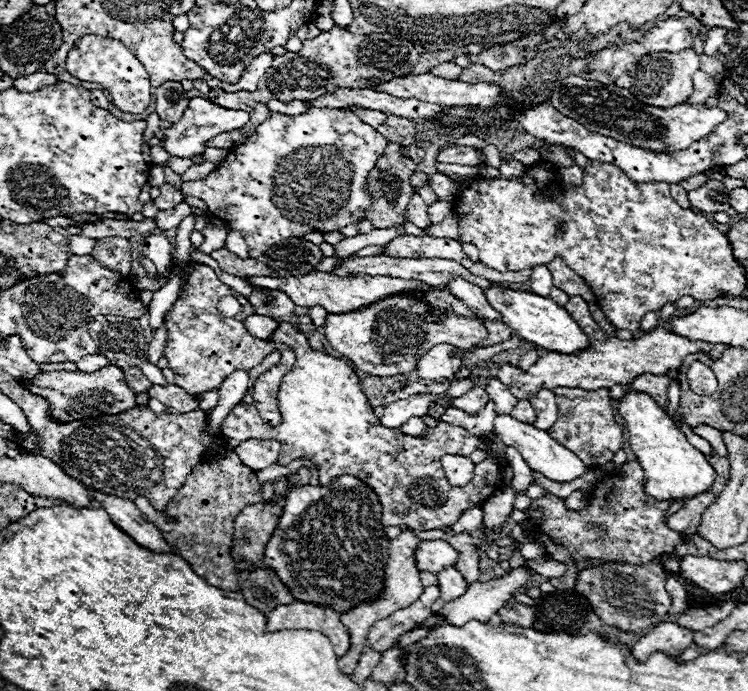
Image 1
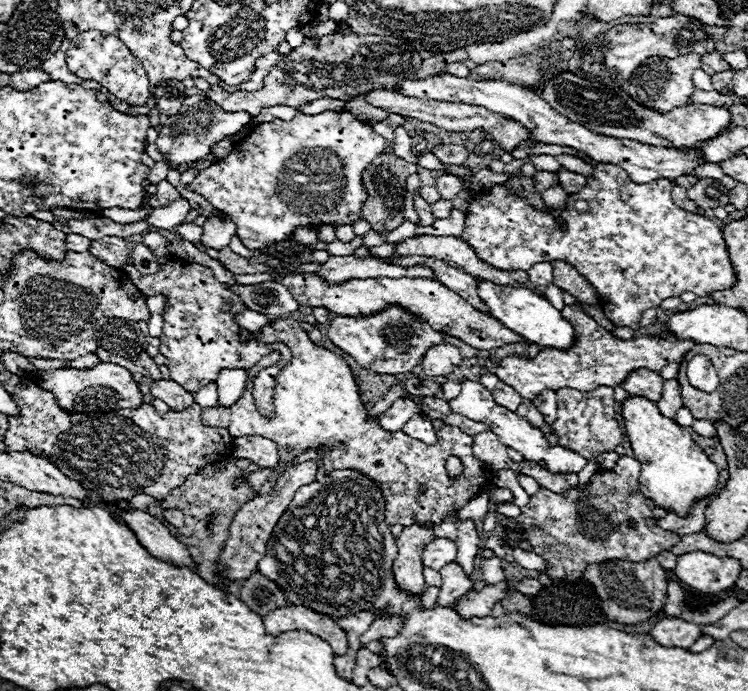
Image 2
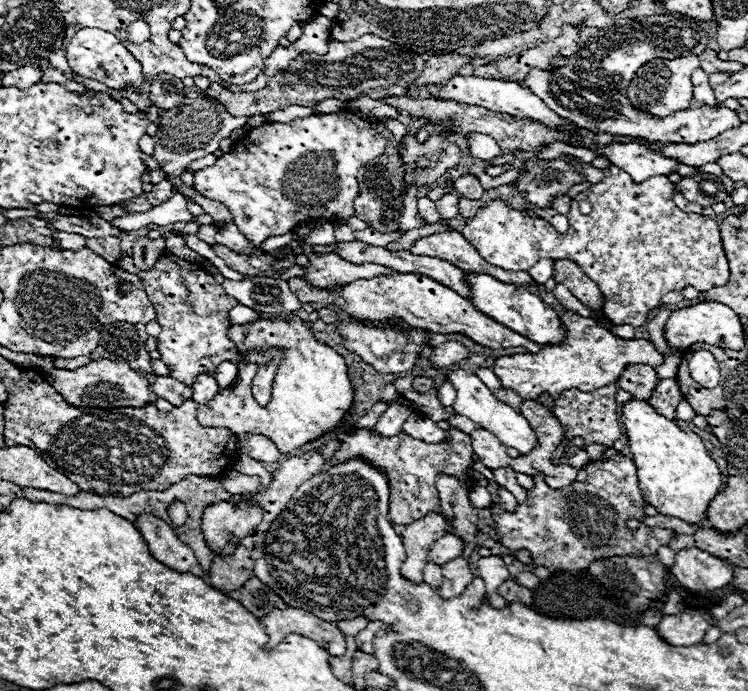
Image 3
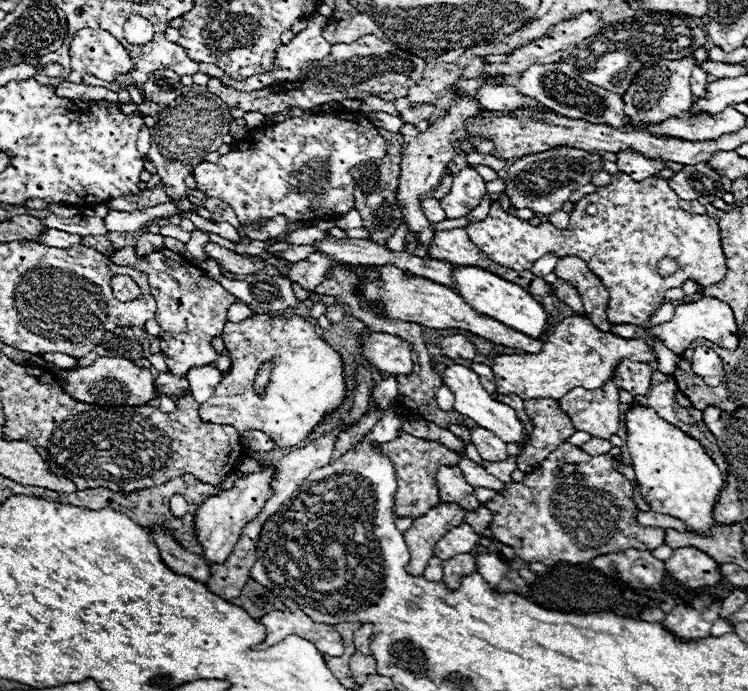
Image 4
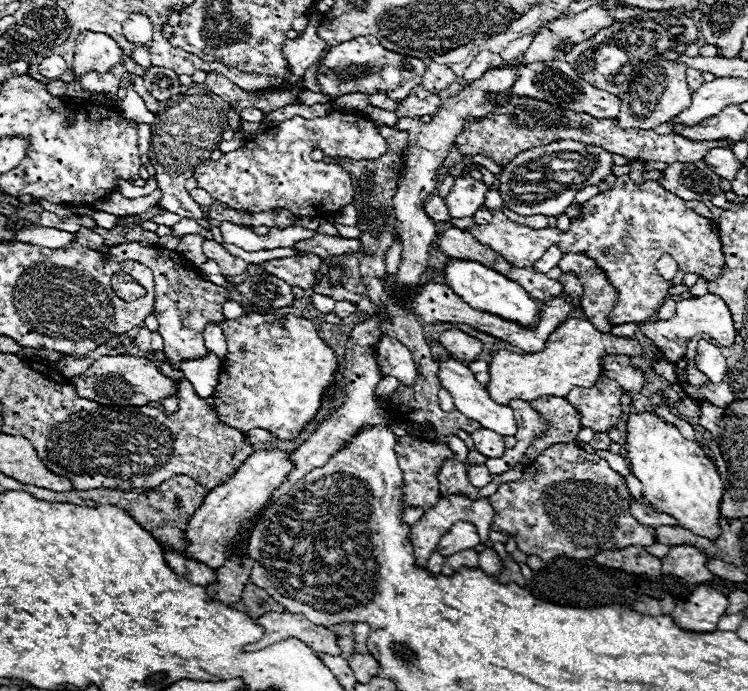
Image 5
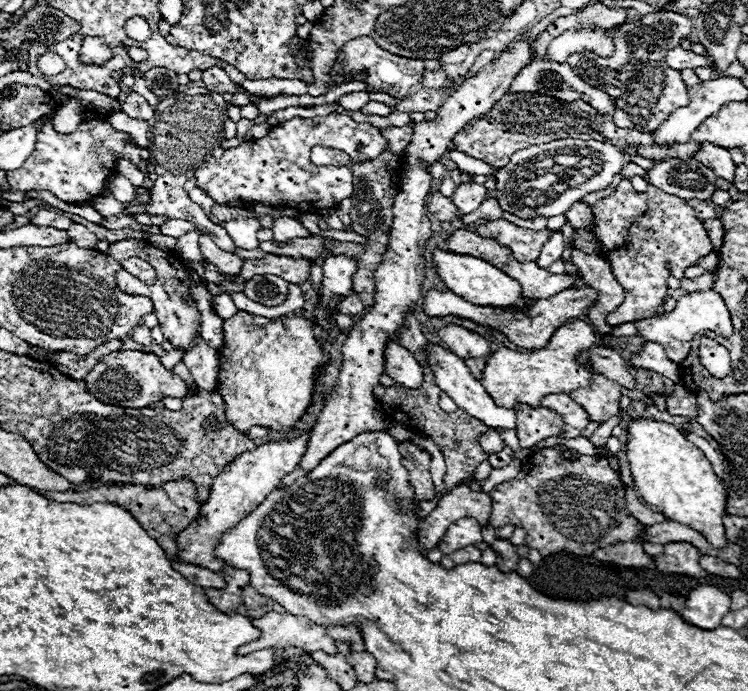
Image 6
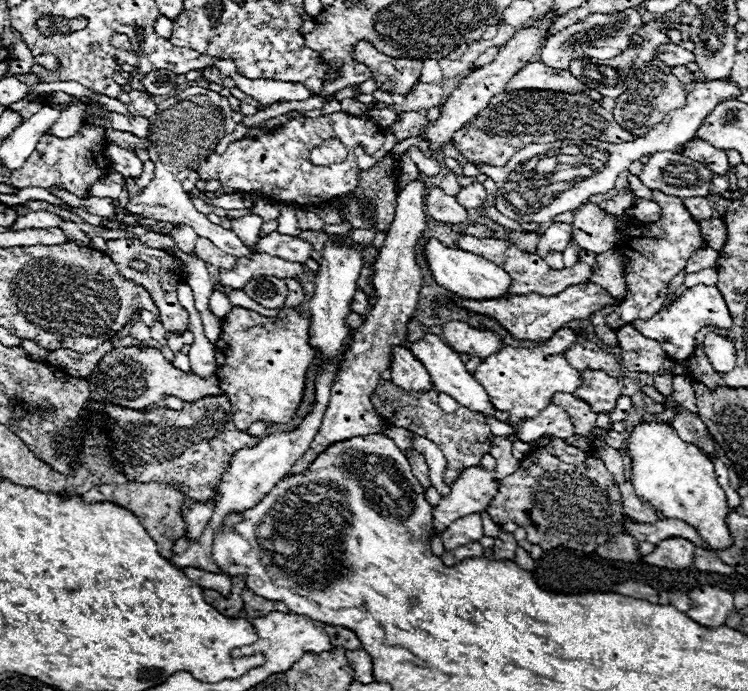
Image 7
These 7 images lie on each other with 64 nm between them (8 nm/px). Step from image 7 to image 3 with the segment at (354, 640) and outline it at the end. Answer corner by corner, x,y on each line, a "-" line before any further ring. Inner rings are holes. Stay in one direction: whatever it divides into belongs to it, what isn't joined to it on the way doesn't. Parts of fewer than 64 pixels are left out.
368,622
368,626
356,636
358,648
364,650
364,652
368,652
368,654
372,654
372,640
374,640
374,636
376,636
376,632
378,632
380,628
386,628
386,624
380,624
380,622

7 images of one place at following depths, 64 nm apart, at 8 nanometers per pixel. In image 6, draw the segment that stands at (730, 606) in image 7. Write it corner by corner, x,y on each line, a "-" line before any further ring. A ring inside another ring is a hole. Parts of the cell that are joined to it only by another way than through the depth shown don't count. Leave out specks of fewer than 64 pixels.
698,586
690,592
686,600
686,608
678,612
686,622
700,626
702,630
714,630
722,624
722,618
730,612
732,598
714,588
714,586

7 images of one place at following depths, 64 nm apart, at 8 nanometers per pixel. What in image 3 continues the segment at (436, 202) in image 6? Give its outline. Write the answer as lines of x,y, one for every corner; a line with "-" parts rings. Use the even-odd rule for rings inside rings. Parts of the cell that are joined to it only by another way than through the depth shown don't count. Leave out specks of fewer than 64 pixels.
418,198
418,212
426,224
440,222
440,212
436,208
436,202
432,202
430,198

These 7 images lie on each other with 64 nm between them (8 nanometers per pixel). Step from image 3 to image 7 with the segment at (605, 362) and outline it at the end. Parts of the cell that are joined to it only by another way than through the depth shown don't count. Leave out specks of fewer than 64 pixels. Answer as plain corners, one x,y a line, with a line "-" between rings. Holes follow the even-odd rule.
560,328
548,342
536,344
530,348
512,348
504,346
498,354
492,354
482,360
482,364
476,368
474,378
484,386
488,400
492,406
500,412
508,412
510,426
514,434
510,438
494,436
490,454
496,458
496,478
502,480
508,474
514,474
518,470
518,460
512,456
512,444
518,440
518,428
524,418
534,418
540,410
544,410
552,394
556,392
568,392
572,394
580,384
580,372
574,370
562,356
562,350
568,350
576,340
576,332
570,328

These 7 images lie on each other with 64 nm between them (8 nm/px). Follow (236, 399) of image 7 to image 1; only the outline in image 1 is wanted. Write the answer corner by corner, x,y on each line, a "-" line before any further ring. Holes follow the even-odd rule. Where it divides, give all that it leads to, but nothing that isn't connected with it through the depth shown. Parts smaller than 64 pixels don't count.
280,322
270,340
290,346
296,354
296,364
288,374
284,374
278,388
278,410
282,422
278,426
266,424
252,398
254,380
276,364
276,358
266,358
260,366
256,366
256,370
248,372
250,390
246,398
236,404
222,422
222,436
224,440
228,438
228,448
236,448
248,438
274,438
282,444
282,452
278,456
280,466
288,466
296,458
308,458
318,468
322,486
332,482
338,474
352,474
372,486
378,494
384,526
404,524
416,532
452,526
466,508
484,502
494,494
494,490
502,488
502,468
494,458
486,458
476,464
472,482
466,486
452,486
444,476
440,458
444,454
470,456
472,450
484,448
484,442
478,436
446,422
440,422
436,428
428,428
426,438
414,438
402,434
400,430
384,428
362,394
358,376
344,360
312,350
308,338
290,322

